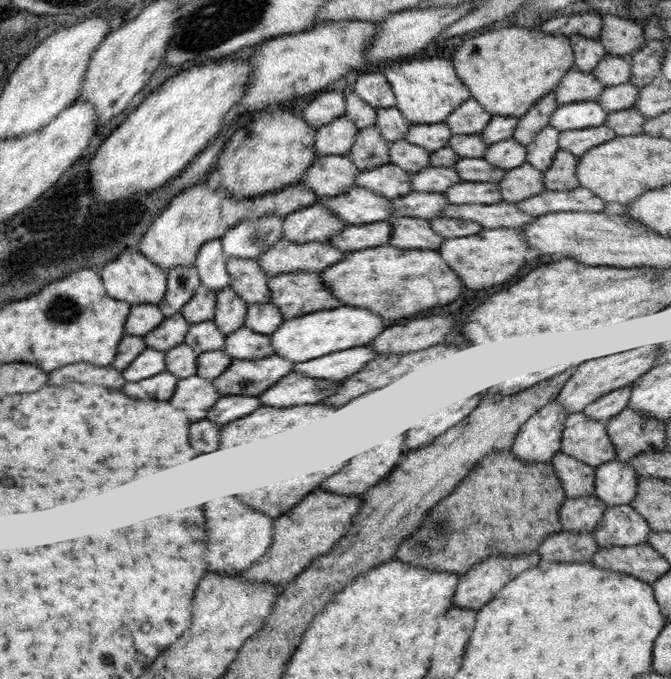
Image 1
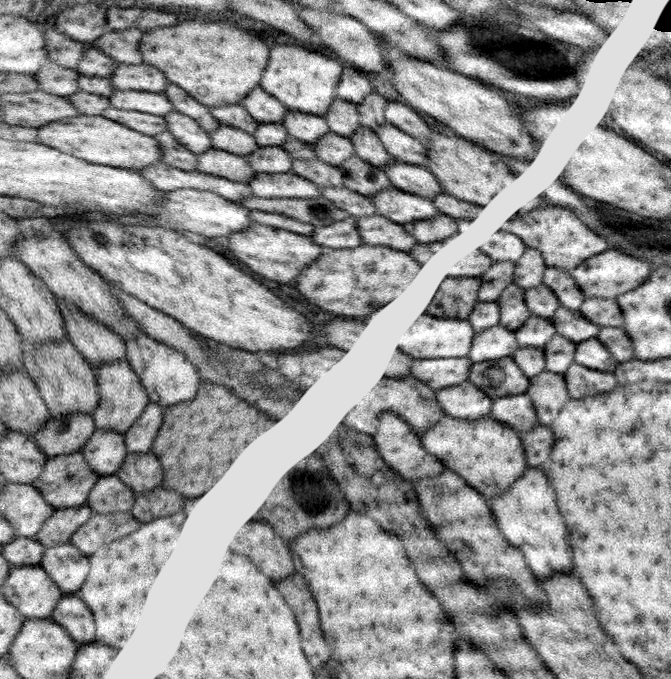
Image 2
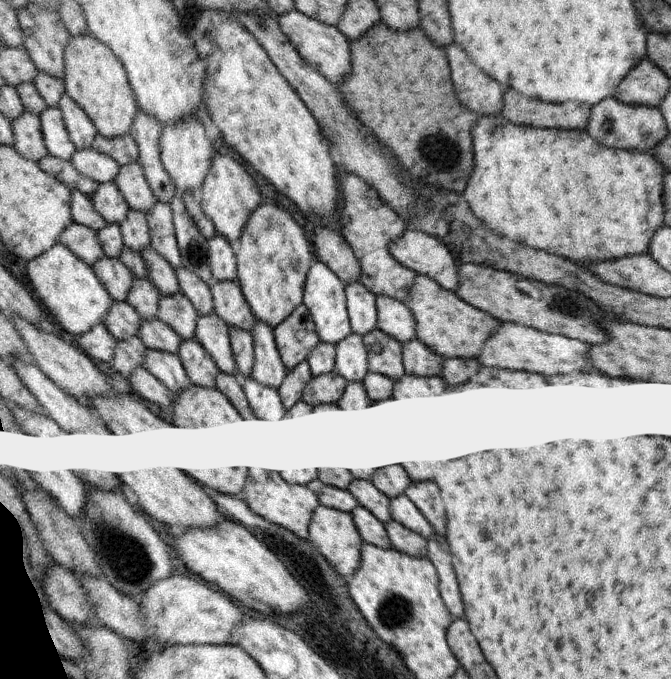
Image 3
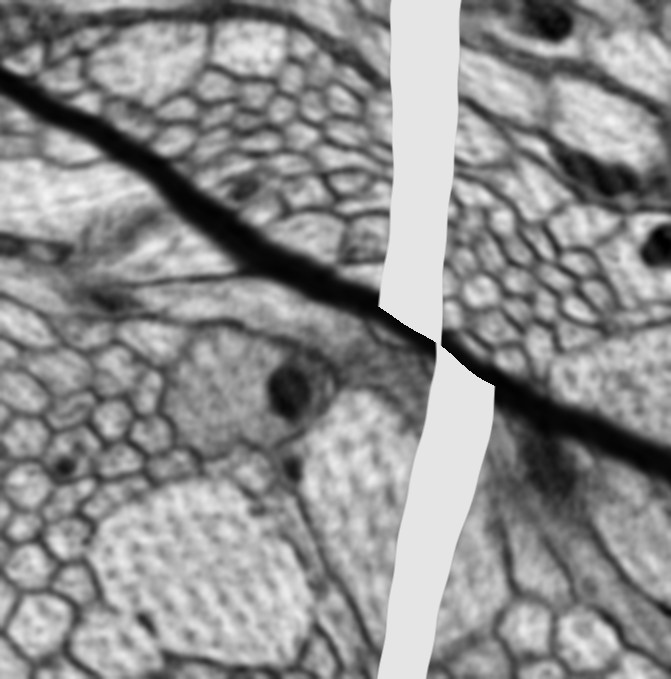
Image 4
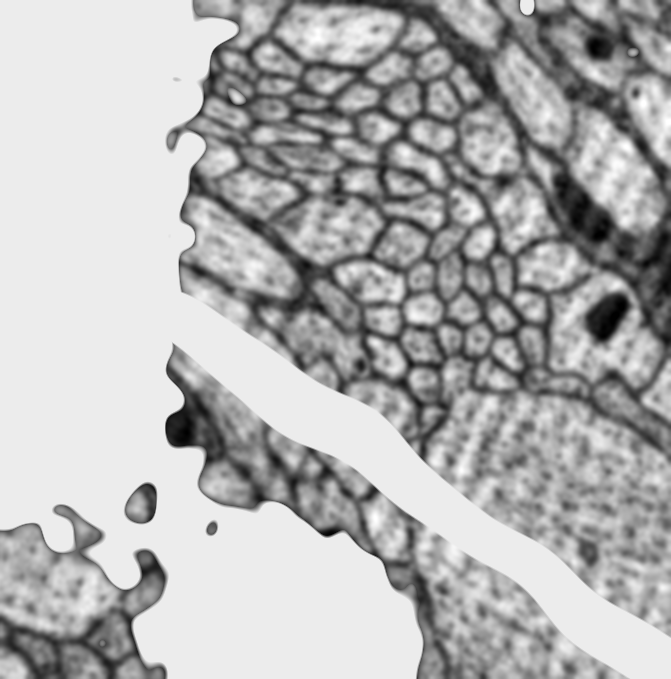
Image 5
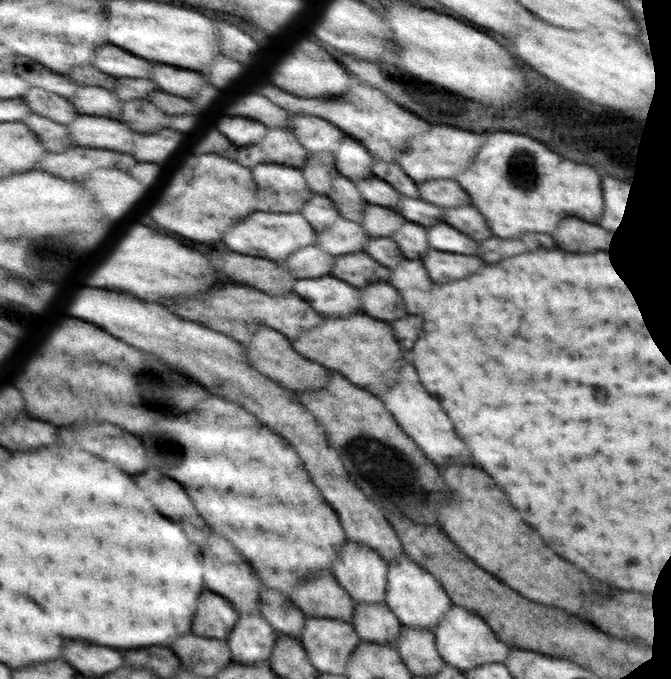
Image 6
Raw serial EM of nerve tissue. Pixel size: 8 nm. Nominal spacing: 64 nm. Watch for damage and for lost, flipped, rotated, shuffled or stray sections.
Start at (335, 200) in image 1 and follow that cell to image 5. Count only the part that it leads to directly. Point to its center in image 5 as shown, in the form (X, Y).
(399, 155)

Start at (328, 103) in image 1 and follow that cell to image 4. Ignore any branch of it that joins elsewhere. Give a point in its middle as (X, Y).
(344, 73)

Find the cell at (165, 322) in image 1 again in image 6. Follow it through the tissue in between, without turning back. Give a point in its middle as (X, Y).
(419, 212)

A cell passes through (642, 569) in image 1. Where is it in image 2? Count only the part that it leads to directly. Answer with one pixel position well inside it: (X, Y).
(97, 531)

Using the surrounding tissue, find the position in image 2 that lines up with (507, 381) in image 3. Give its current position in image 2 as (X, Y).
(567, 492)

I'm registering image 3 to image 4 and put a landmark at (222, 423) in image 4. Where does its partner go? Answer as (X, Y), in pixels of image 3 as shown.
(423, 81)

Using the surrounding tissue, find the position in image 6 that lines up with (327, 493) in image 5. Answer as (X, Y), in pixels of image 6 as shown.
(335, 393)

